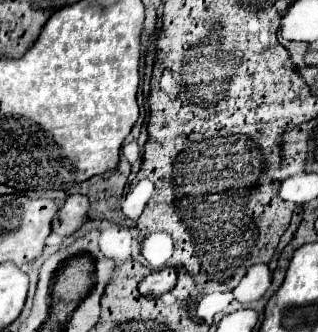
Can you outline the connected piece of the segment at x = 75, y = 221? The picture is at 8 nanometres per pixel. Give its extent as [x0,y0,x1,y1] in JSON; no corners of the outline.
[51,194,89,236]

